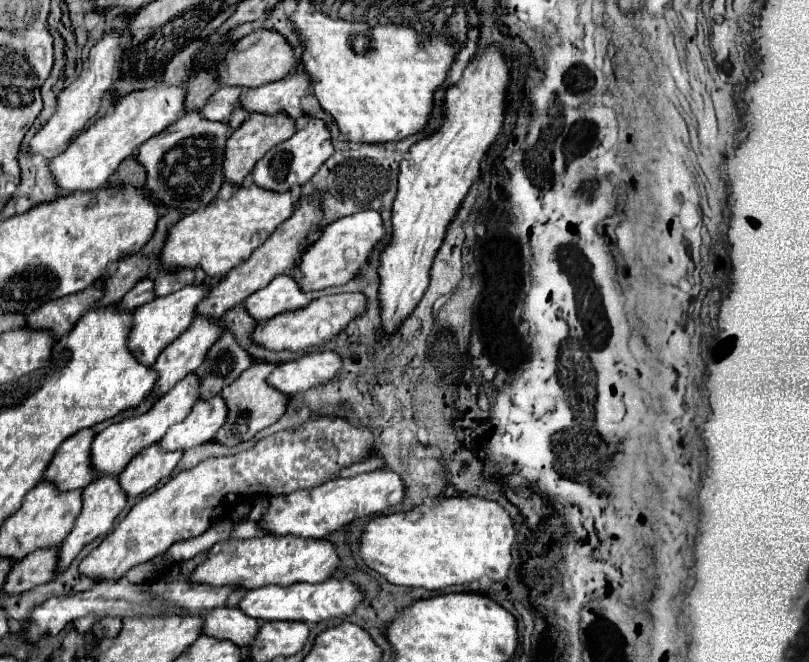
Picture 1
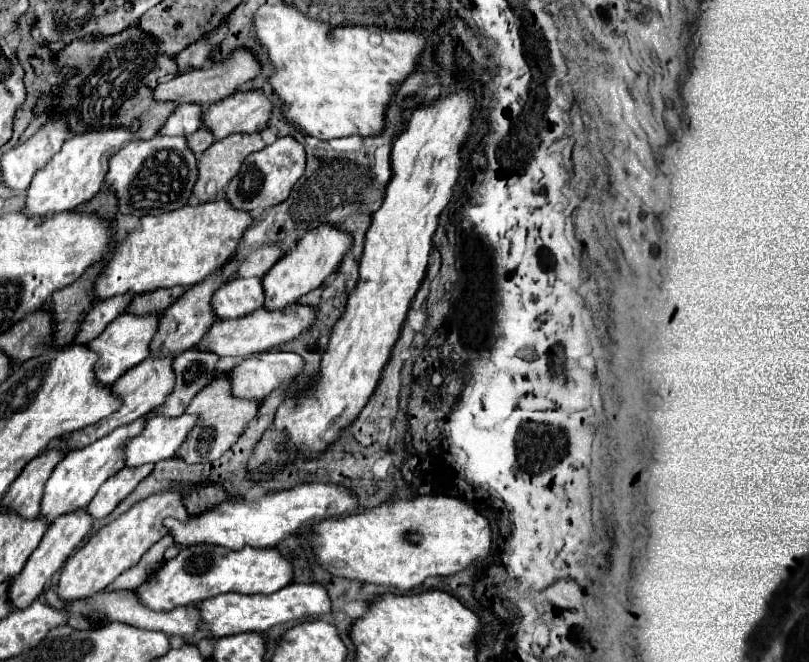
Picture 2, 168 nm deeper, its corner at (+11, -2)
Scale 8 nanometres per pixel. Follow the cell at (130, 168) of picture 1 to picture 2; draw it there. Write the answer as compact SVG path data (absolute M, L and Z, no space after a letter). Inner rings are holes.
M103 188L93 200L87 202L87 206L83 210L87 210L87 212L95 210L95 212L107 216L107 218L115 218L115 214L117 214L117 196L111 190Z

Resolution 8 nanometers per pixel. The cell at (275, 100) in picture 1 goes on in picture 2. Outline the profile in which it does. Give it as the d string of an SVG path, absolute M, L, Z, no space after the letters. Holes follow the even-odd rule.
M241 90L207 106L203 124L211 128L217 140L235 132L261 132L267 128L275 106L279 106L279 98L273 92L267 96L265 90Z

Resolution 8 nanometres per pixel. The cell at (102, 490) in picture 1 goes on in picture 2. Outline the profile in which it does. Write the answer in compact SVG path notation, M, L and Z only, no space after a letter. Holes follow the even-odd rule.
M79 508L77 512L69 512L69 514L61 514L51 526L49 530L45 532L41 544L37 546L37 550L29 556L29 562L25 564L25 568L21 570L21 574L17 574L11 582L11 602L17 606L17 608L25 608L29 606L29 602L33 602L51 582L53 574L57 570L61 570L61 566L65 564L65 560L73 554L73 550L79 546L79 542L91 532L93 528L93 516L85 510L85 508Z

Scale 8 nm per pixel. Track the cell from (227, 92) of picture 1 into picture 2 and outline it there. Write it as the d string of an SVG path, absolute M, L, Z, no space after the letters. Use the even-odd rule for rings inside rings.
M185 104L179 106L169 120L165 122L165 126L159 130L159 134L169 134L169 136L189 136L195 130L199 130L203 124L203 108L197 104Z

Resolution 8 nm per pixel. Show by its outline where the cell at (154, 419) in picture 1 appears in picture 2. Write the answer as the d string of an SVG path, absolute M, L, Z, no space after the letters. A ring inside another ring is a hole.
M141 416L135 422L127 424L127 426L119 426L113 432L109 432L105 438L81 448L81 450L71 450L69 454L65 454L65 458L55 466L53 476L49 478L49 486L45 488L45 498L43 498L43 508L39 516L45 516L49 522L53 522L57 516L73 512L77 508L85 508L93 496L97 494L99 486L113 476L115 472L119 472L125 464L125 444L133 438L139 436L141 430L145 428L147 418Z

